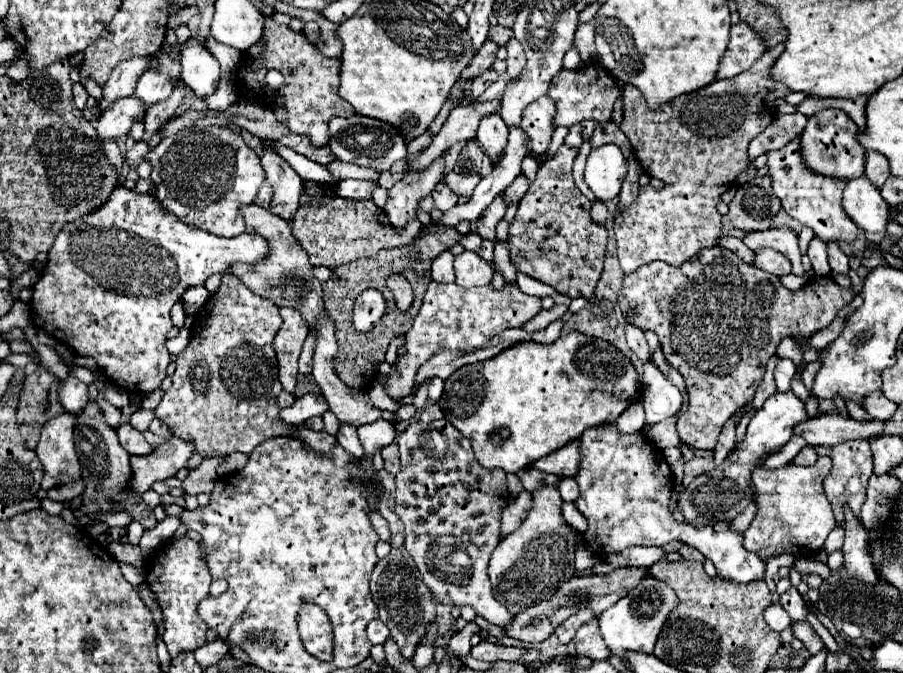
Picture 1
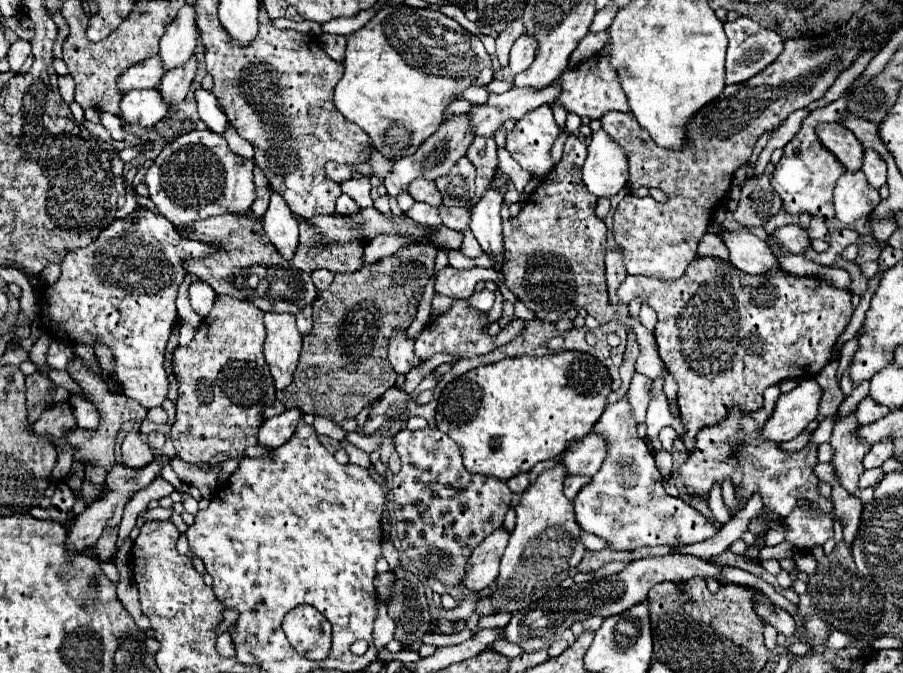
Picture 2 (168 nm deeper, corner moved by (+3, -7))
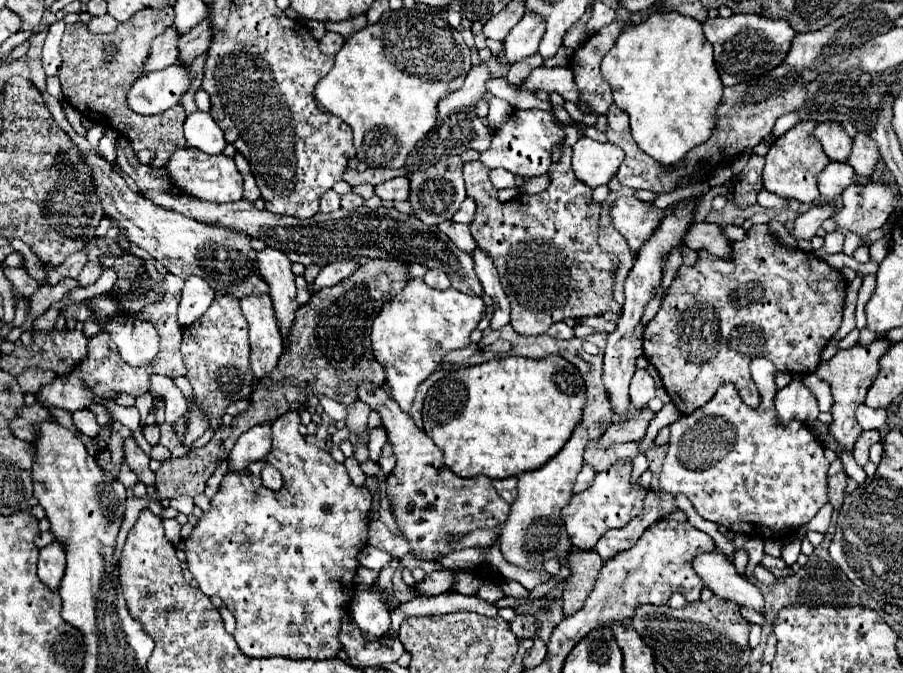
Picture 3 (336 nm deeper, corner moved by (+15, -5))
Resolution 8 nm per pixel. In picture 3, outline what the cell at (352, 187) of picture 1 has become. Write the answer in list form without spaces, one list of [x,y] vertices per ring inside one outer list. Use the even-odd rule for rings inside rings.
[[[328,190],[322,198],[320,198],[320,212],[334,212],[340,208],[340,196],[334,190]]]

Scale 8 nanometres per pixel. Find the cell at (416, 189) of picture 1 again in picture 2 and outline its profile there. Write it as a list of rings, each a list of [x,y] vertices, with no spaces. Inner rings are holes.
[[[466,114],[446,120],[438,128],[438,132],[434,132],[432,138],[428,138],[428,142],[424,142],[424,146],[420,146],[420,150],[416,150],[416,154],[404,156],[398,162],[394,162],[392,172],[384,180],[384,186],[386,186],[388,194],[392,198],[396,198],[398,194],[402,194],[410,186],[410,182],[414,178],[440,178],[440,176],[448,174],[450,168],[456,164],[456,160],[466,154],[466,148],[472,144],[472,140],[474,140],[474,134],[472,134],[472,130],[466,122]]]

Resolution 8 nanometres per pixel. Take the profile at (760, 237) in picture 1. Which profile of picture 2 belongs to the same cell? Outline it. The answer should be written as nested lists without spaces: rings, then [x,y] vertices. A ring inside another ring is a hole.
[[[782,226],[782,228],[776,228],[772,234],[768,234],[768,238],[780,250],[786,250],[790,254],[802,254],[804,248],[810,244],[808,232],[802,230],[800,226]]]

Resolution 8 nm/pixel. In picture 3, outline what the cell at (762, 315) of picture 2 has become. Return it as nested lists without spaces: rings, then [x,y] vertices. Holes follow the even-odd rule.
[[[754,224],[748,232],[746,232],[746,238],[744,240],[736,240],[732,242],[732,258],[724,260],[724,258],[718,258],[718,256],[712,256],[710,252],[706,250],[700,250],[698,252],[698,262],[694,266],[680,266],[678,270],[678,276],[674,278],[672,286],[670,286],[670,294],[662,298],[662,304],[660,304],[660,310],[658,314],[650,320],[650,324],[644,328],[644,356],[650,360],[650,364],[658,370],[662,382],[664,382],[664,388],[668,392],[668,396],[672,398],[672,402],[676,404],[676,408],[684,414],[688,412],[694,412],[696,408],[704,406],[714,394],[716,394],[716,388],[724,382],[732,382],[736,384],[736,390],[740,392],[740,398],[756,408],[760,404],[760,396],[758,396],[758,388],[750,376],[750,362],[754,358],[768,358],[772,360],[772,364],[776,364],[778,372],[790,372],[790,374],[812,374],[820,362],[820,352],[822,348],[828,344],[828,340],[838,332],[840,324],[842,324],[842,310],[844,310],[844,300],[846,300],[846,278],[842,276],[842,272],[834,270],[832,266],[828,266],[822,258],[816,258],[814,254],[810,252],[802,252],[800,248],[788,248],[784,246],[776,236],[774,232],[770,230],[768,224]]]

